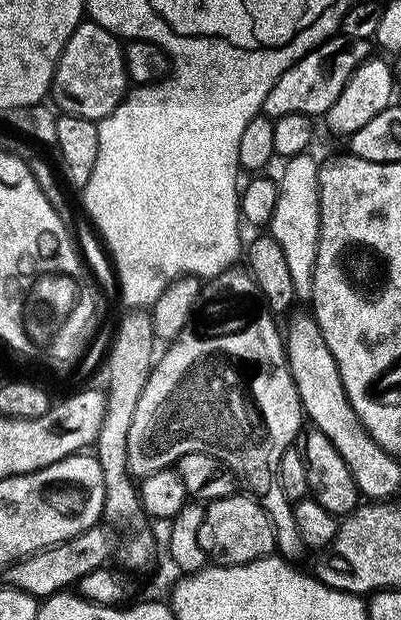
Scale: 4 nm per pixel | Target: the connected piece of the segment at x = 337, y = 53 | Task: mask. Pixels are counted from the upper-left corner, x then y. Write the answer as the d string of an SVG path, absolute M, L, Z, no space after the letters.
M335 33L318 47L313 47L308 53L304 53L304 57L300 57L291 67L284 69L284 73L280 73L276 85L272 85L272 89L268 89L261 114L273 121L286 114L325 116L326 111L332 109L336 97L340 97L344 85L348 85L348 77L352 77L352 73L356 73L356 69L362 62L371 58L371 40L358 38L360 37Z

